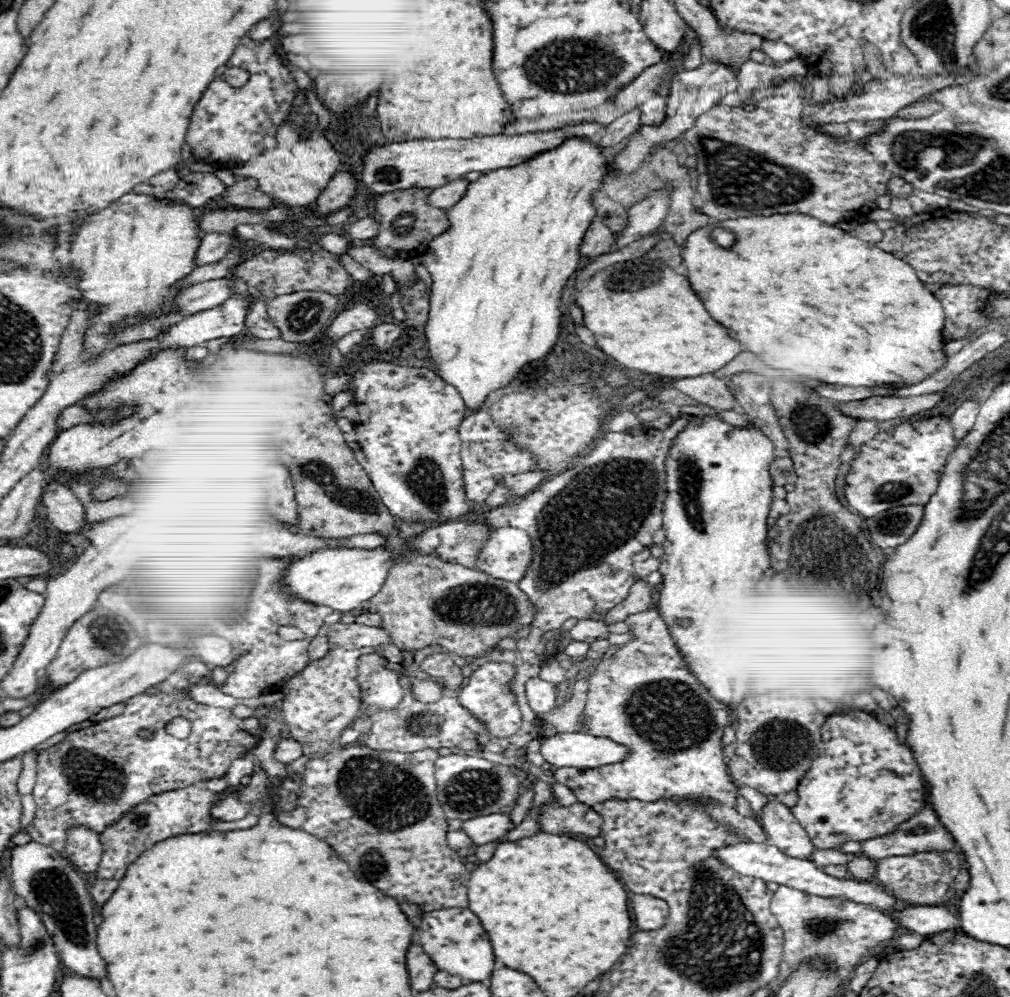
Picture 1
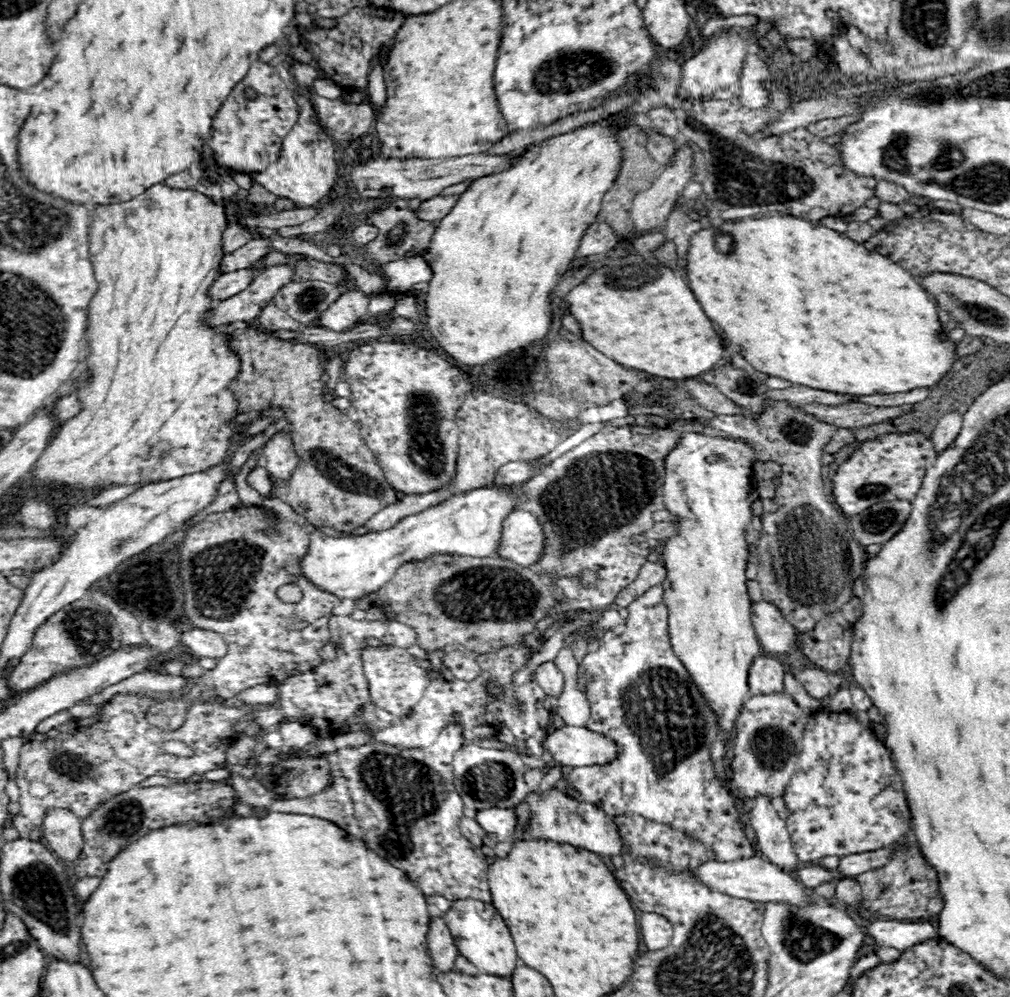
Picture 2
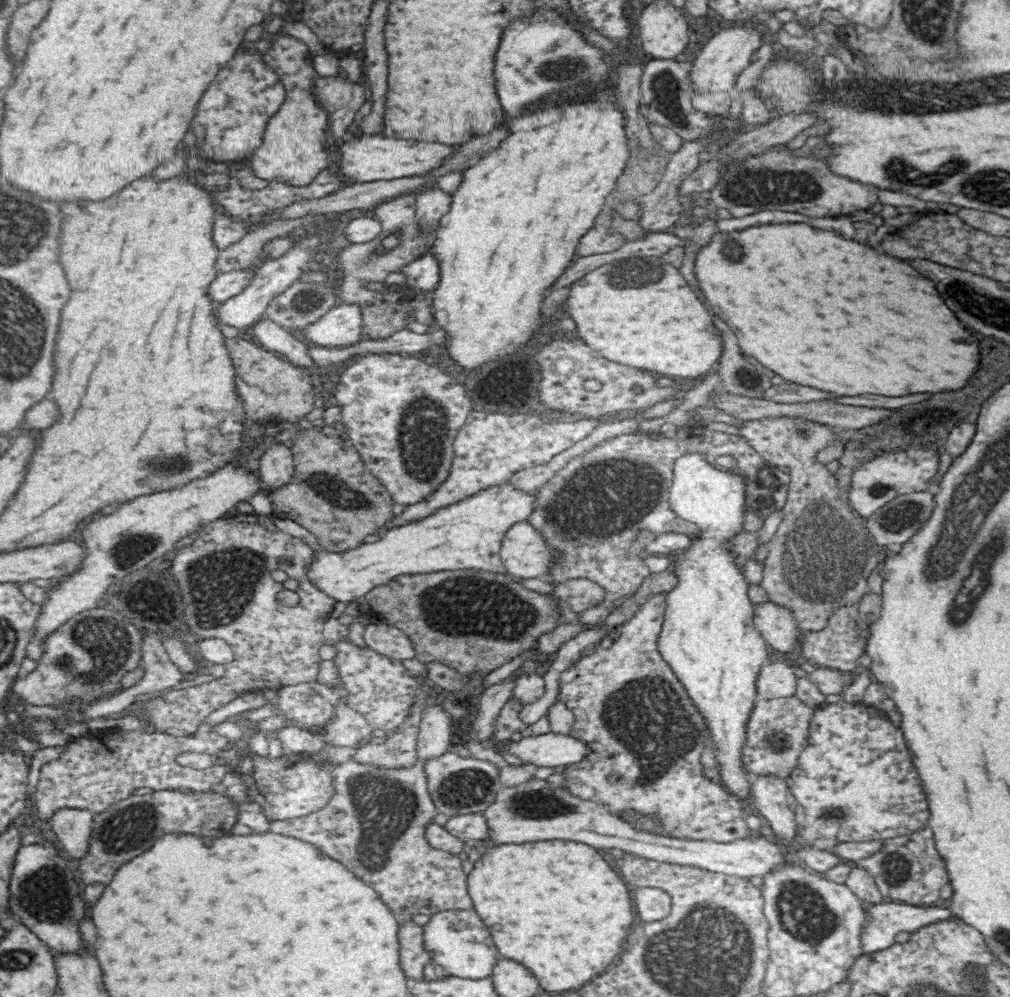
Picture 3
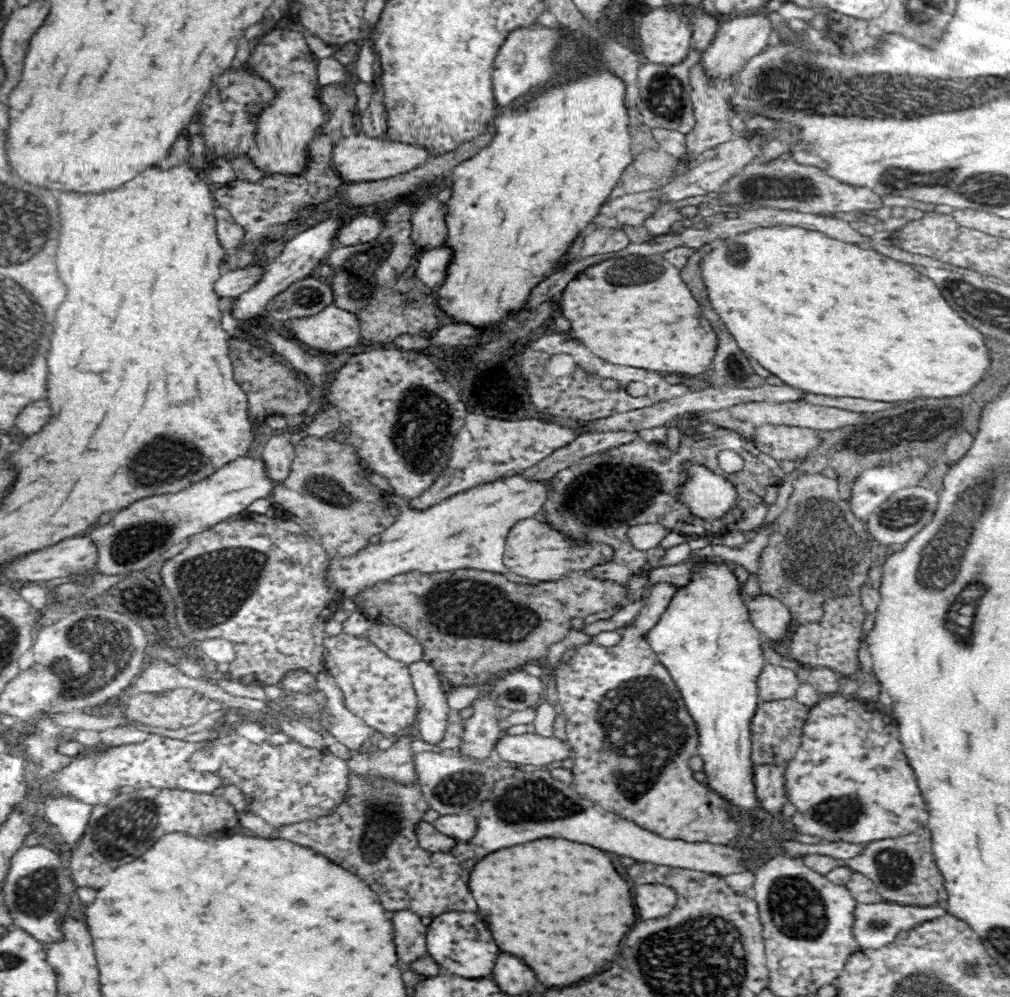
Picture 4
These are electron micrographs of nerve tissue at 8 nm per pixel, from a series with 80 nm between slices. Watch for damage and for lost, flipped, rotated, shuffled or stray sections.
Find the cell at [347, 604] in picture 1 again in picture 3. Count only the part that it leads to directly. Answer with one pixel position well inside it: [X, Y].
[468, 535]

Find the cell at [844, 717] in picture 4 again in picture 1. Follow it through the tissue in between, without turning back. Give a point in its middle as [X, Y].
[865, 783]

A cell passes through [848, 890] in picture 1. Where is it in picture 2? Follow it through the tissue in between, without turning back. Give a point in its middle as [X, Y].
[753, 879]

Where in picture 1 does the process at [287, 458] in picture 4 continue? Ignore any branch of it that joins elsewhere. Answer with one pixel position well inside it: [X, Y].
[279, 503]

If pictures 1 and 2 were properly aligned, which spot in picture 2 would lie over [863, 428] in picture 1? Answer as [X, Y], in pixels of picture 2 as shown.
[850, 430]

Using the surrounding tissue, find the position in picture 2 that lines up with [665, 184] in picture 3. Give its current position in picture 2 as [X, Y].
[666, 180]

